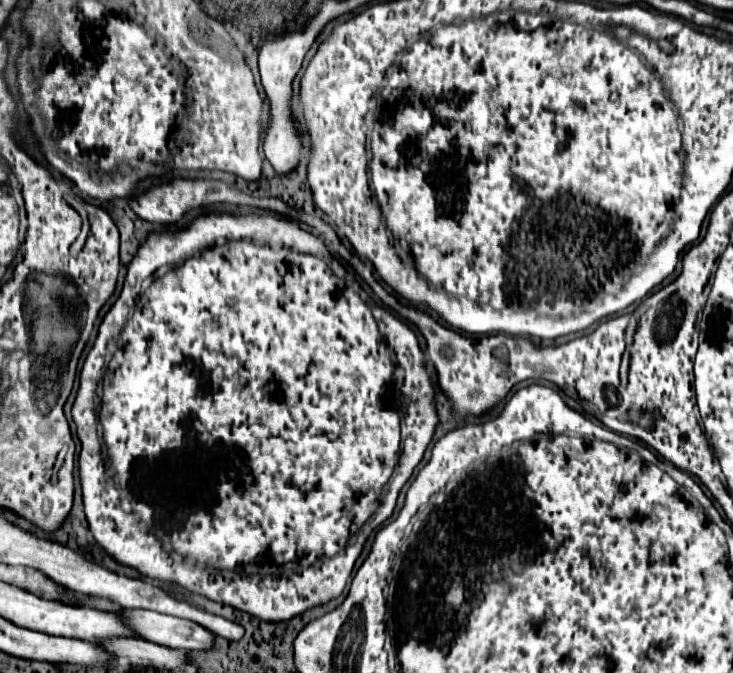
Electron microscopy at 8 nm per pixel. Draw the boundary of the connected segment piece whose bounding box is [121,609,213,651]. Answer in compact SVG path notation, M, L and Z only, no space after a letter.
M125 609L121 613L125 613L129 621L133 621L133 627L145 641L185 651L213 647L213 635L193 621L145 609Z

